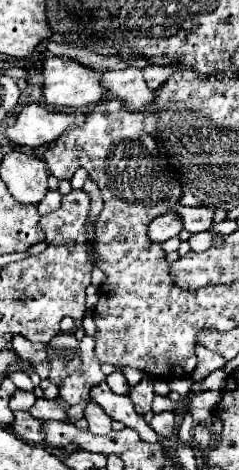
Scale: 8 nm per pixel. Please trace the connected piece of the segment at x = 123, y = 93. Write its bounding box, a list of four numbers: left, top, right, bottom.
[100,68,154,112]

